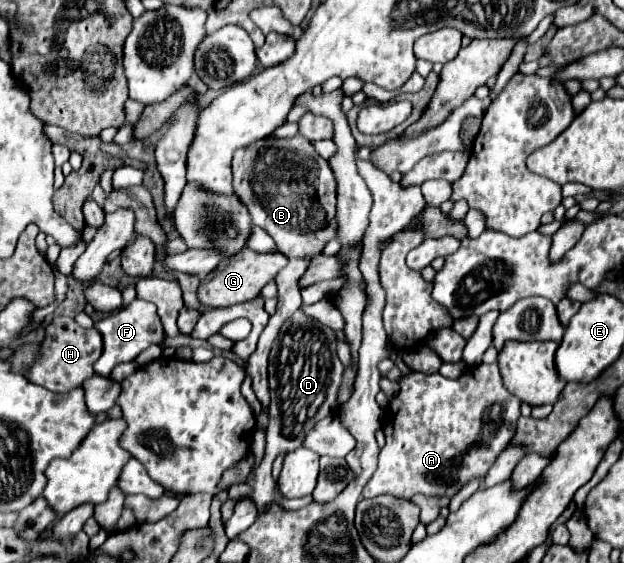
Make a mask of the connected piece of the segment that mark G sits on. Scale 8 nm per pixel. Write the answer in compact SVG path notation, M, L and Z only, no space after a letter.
M243 248L239 254L235 254L229 260L221 260L219 266L209 272L199 288L197 288L197 296L199 296L199 304L201 306L209 306L209 308L229 308L247 300L253 300L261 294L263 286L273 280L281 268L287 266L287 258L281 256L279 252L275 254L257 254L249 248Z

